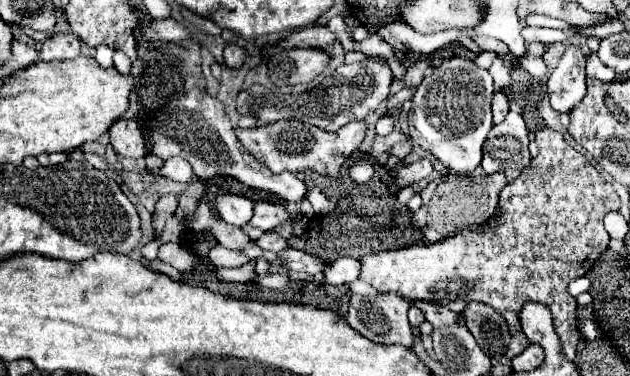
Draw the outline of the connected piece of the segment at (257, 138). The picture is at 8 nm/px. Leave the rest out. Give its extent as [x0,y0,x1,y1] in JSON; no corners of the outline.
[235,120,365,178]

